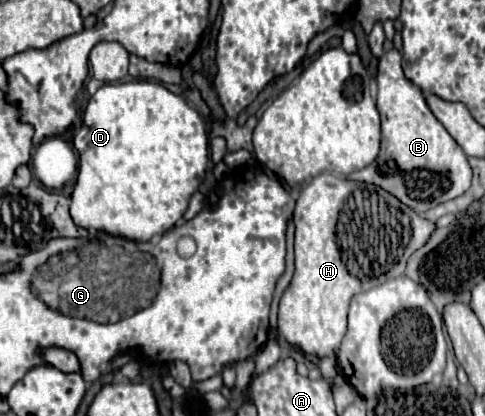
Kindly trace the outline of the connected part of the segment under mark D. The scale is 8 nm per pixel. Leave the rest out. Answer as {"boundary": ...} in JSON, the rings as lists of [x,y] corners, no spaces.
{"boundary":[[[132,80],[132,82],[116,82],[116,84],[104,84],[96,90],[96,94],[88,100],[88,106],[82,116],[82,126],[74,134],[74,148],[80,154],[80,170],[78,170],[78,180],[71,195],[70,214],[74,222],[82,228],[96,228],[108,234],[118,234],[128,240],[152,240],[166,230],[174,228],[174,224],[184,216],[190,196],[198,190],[204,172],[206,172],[206,162],[208,162],[208,134],[202,116],[198,110],[188,106],[184,96],[170,92],[166,86],[158,82],[148,82],[148,80]]]}

